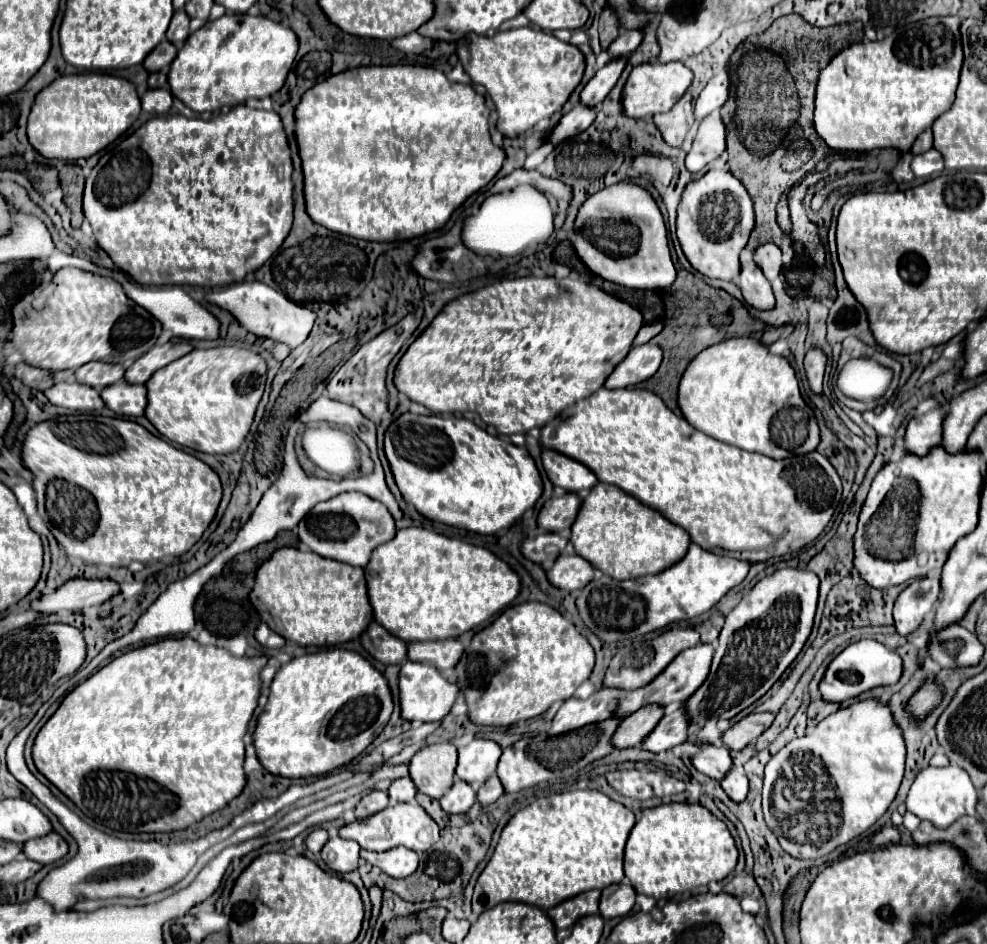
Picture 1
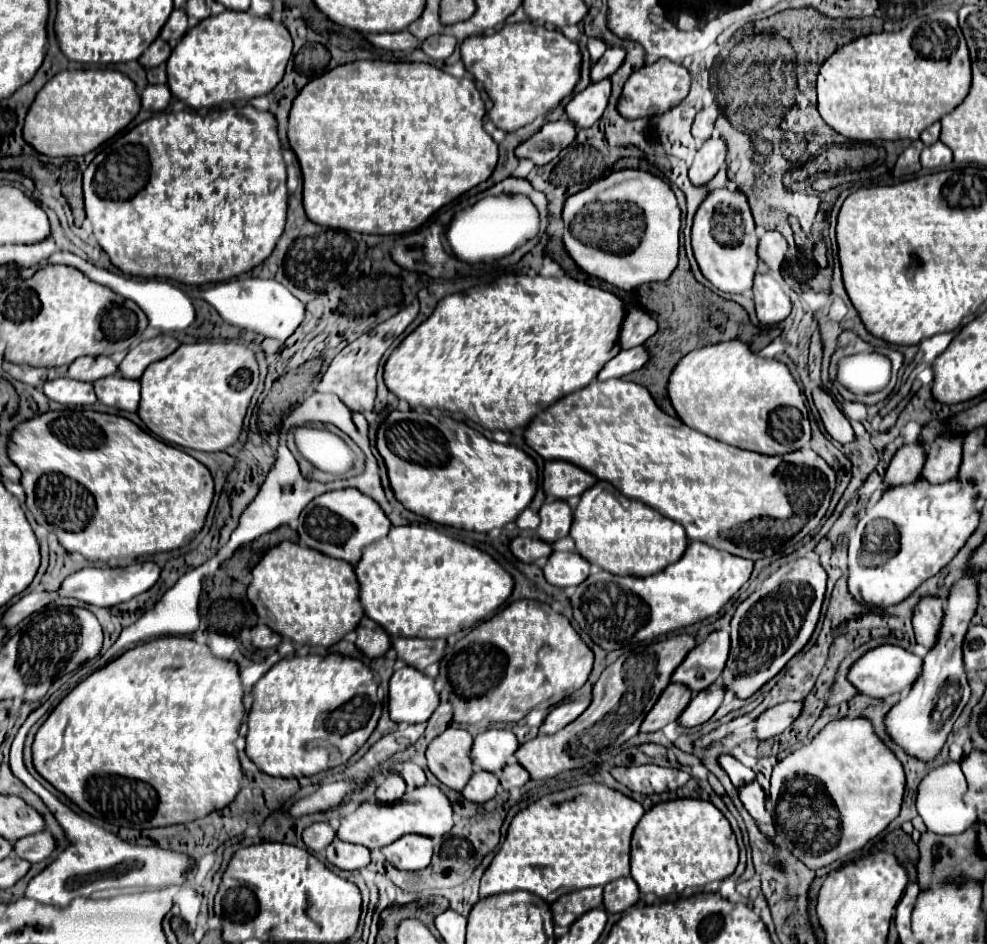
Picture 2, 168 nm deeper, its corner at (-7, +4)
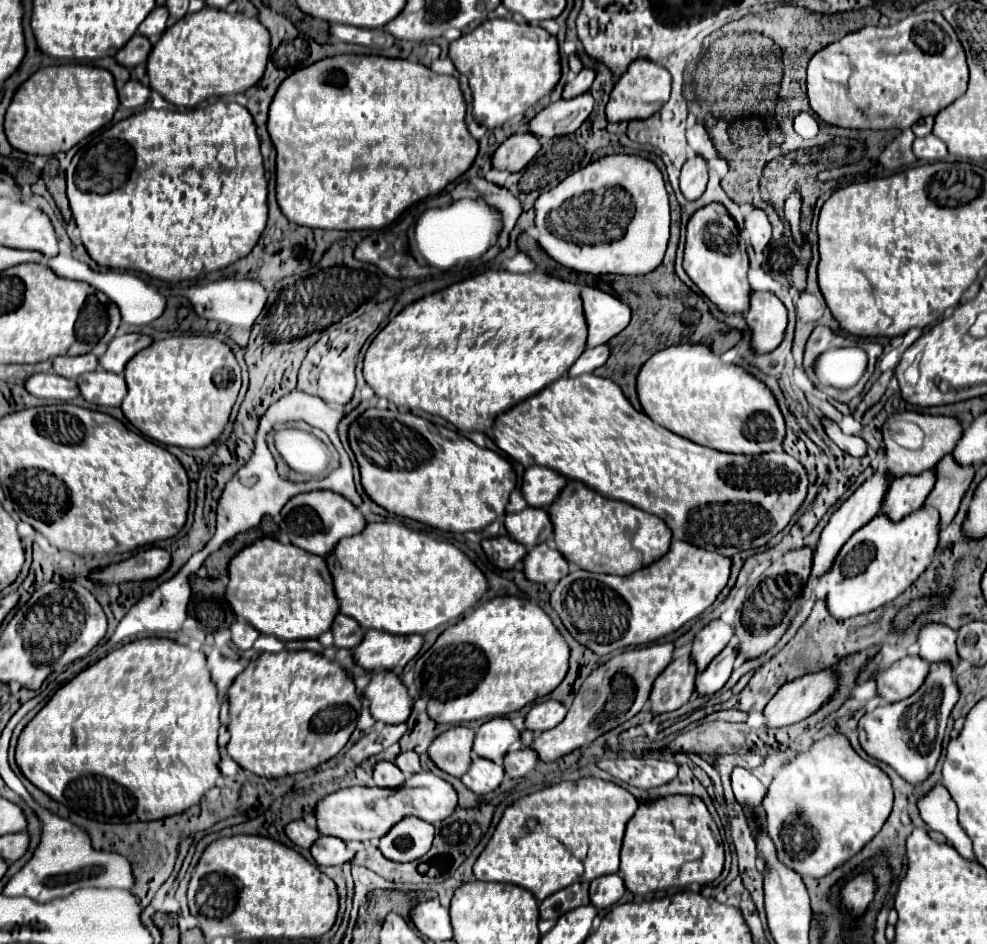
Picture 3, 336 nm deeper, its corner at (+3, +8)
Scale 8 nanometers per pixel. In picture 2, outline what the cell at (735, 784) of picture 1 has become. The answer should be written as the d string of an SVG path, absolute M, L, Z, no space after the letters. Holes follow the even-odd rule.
M751 781L751 785L745 785L745 787L739 787L739 799L741 803L745 805L745 809L749 811L749 815L759 823L759 829L769 835L769 837L775 837L773 833L773 823L769 819L769 813L765 809L765 793L761 789L761 785L757 781Z

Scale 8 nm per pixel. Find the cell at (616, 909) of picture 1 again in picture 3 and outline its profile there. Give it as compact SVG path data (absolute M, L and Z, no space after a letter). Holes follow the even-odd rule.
M617 873L601 875L601 877L593 879L591 887L589 887L591 903L595 907L601 907L601 909L615 905L623 893L625 893L625 885Z

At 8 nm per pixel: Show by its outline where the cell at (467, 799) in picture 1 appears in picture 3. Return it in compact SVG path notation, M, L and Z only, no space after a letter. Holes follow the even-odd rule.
M473 757L473 763L469 767L469 771L461 777L461 781L477 795L485 795L485 793L491 793L495 791L501 781L505 777L505 769L489 759L483 759L483 757Z

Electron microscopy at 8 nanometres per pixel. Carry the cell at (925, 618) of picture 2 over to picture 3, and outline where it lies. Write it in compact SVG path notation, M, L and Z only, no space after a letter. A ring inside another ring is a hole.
M925 625L919 633L919 657L927 663L945 661L955 671L959 665L959 655L955 651L955 635L957 633L947 625Z

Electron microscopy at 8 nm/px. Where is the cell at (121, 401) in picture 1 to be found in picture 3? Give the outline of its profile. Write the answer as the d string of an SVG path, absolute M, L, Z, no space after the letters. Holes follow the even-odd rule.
M103 369L81 375L77 379L77 385L85 401L101 407L119 407L123 397L127 395L127 385L123 375L109 373Z

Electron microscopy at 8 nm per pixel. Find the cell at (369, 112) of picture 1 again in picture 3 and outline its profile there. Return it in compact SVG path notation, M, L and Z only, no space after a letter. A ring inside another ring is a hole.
M335 55L321 59L313 65L307 65L295 73L291 73L285 81L281 81L267 117L267 131L277 151L277 203L281 213L295 225L317 227L317 229L383 229L391 225L407 207L413 203L435 195L461 177L477 157L477 141L469 135L465 125L465 103L459 89L459 81L449 75L433 73L429 67L421 63L411 63L408 59L377 57L377 55Z

